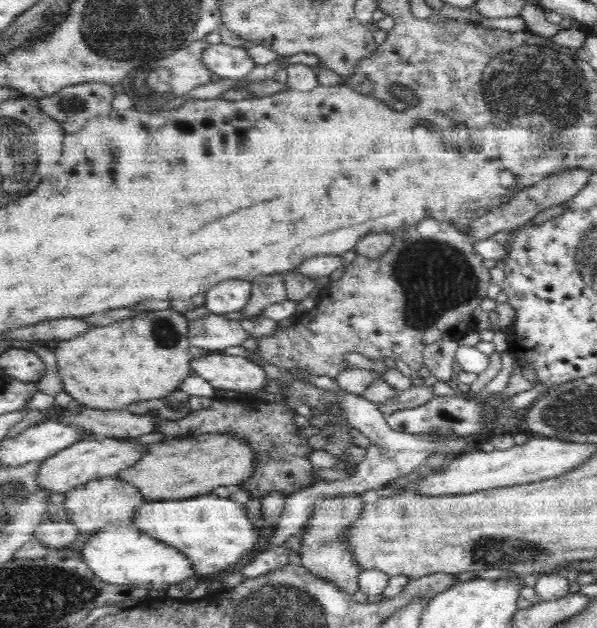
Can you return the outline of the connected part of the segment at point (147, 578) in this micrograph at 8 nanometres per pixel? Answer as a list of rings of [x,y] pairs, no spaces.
[[[109,527],[89,534],[80,552],[96,577],[108,584],[167,590],[184,579],[198,577],[184,554],[136,528]]]

